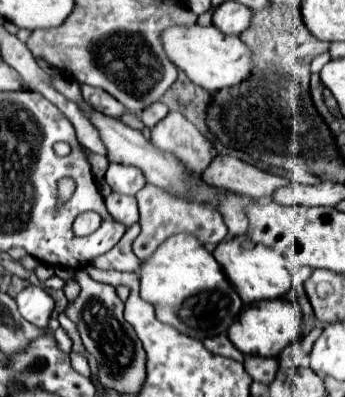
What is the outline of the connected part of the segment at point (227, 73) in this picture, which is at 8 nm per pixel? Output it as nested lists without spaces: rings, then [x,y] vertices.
[[[194,23],[188,27],[166,27],[160,37],[170,63],[174,63],[180,71],[184,71],[192,83],[204,87],[210,93],[216,93],[222,87],[238,85],[248,77],[248,73],[254,67],[252,53],[248,51],[248,47],[238,37],[224,35],[214,25],[202,27]]]

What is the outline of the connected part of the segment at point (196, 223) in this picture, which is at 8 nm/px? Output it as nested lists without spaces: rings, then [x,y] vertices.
[[[146,185],[138,195],[136,195],[138,207],[140,207],[140,225],[142,231],[140,235],[134,239],[132,243],[132,251],[136,257],[140,259],[148,259],[156,247],[168,239],[174,233],[190,233],[194,235],[200,243],[220,243],[226,237],[226,225],[220,217],[220,213],[216,211],[216,207],[212,205],[204,205],[204,203],[190,203],[178,197],[172,197],[168,191],[154,187],[154,185]]]

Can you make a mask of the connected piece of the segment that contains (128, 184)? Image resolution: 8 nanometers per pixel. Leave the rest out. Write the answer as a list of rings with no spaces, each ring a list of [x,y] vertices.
[[[110,163],[104,179],[112,191],[122,195],[136,195],[146,185],[146,177],[138,167],[128,167],[122,163]]]

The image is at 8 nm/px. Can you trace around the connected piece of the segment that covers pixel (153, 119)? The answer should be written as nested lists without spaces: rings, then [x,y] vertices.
[[[156,101],[156,103],[148,105],[148,107],[142,111],[142,123],[144,123],[146,127],[154,127],[166,113],[168,113],[168,105],[164,105],[162,101]]]

